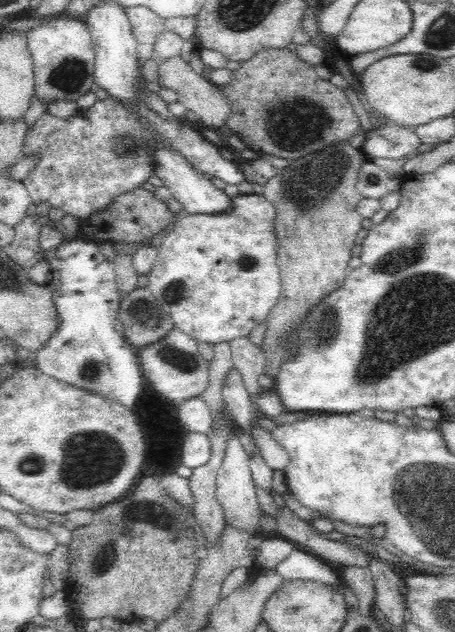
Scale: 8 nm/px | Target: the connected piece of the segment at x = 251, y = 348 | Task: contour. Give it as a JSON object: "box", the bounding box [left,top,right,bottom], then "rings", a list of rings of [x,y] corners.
{"box":[230,336,265,402],"rings":[[[247,336],[234,338],[230,342],[233,367],[241,374],[244,388],[255,402],[257,394],[262,391],[258,377],[265,372],[263,351],[254,345]]]}

